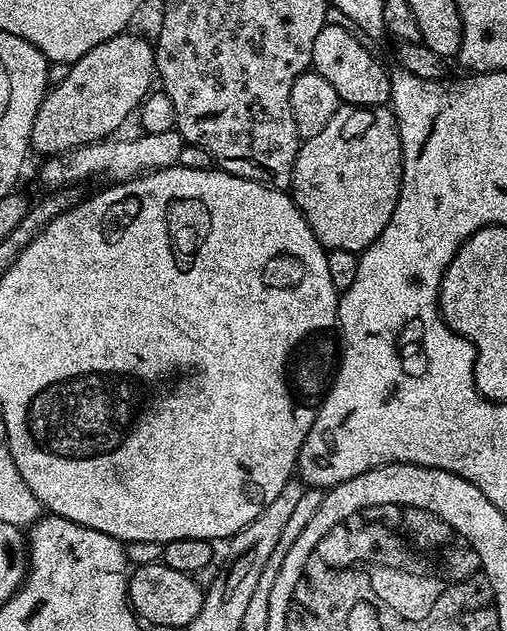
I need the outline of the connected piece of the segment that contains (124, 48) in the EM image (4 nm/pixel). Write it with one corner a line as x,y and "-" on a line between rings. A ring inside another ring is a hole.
132,31
119,33
106,43
100,43
82,59
71,62
67,66
68,74
60,82
53,84
45,93
38,107
38,115
34,115
31,148
43,155
68,153
83,145
92,145
95,141
111,138
124,125
128,116
135,114
140,105
153,88
156,76
156,51
151,40
135,37

